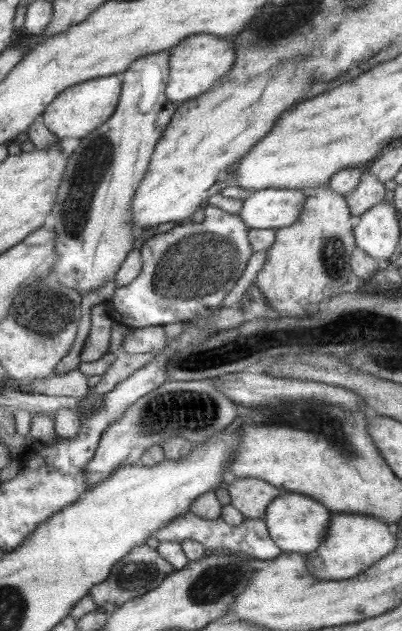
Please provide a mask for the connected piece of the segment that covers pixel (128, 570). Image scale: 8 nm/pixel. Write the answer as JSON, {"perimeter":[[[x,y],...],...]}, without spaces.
{"perimeter":[[[149,545],[136,546],[132,550],[132,554],[128,554],[126,558],[114,566],[112,576],[106,582],[102,582],[102,584],[94,587],[91,594],[88,595],[92,595],[98,601],[98,605],[101,608],[113,613],[128,601],[133,601],[135,598],[156,590],[177,569],[177,566],[174,566],[173,562],[170,562],[169,559],[162,556],[158,548],[152,548]]]}

